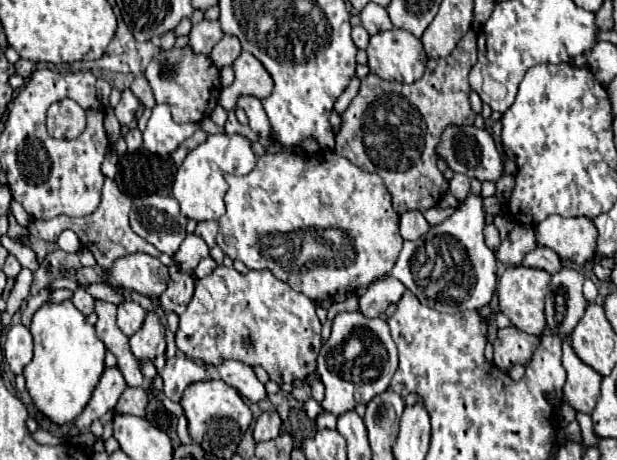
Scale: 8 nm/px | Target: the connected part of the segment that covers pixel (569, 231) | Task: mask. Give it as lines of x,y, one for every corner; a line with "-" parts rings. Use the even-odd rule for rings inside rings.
550,215
548,219
544,219
536,227
536,239
538,239
540,245
554,249
564,261
582,265
582,263
590,261
594,257
594,253
596,253
598,231
594,227
594,221
588,219
588,217
570,217
570,219
564,219
560,215

